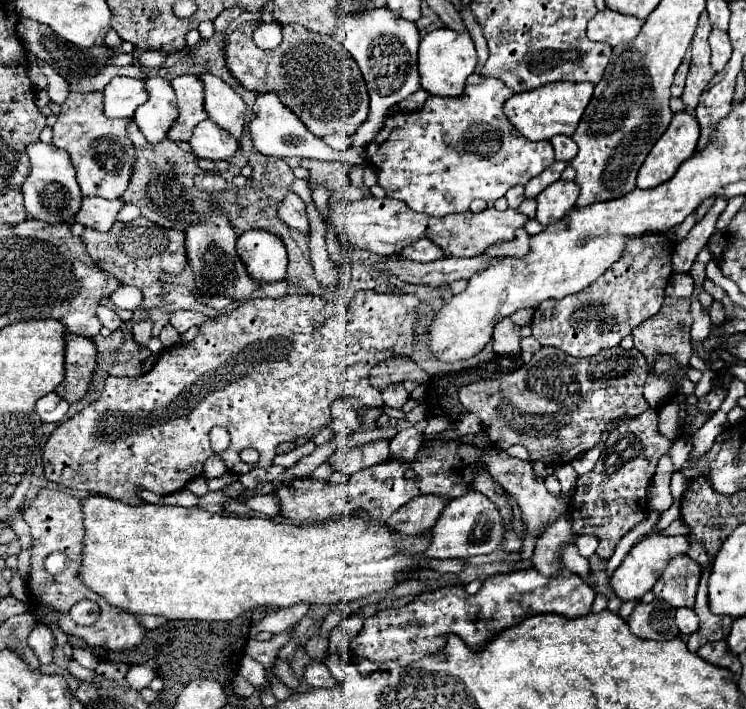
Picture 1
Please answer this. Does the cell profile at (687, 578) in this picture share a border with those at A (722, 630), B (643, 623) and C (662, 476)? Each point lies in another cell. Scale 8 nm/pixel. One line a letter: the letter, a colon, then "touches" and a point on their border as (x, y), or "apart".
A: touches (696, 589)
B: touches (665, 601)
C: apart

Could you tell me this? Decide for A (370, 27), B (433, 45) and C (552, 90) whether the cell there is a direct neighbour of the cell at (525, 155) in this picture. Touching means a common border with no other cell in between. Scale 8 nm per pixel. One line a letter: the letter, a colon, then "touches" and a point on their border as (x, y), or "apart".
A: touches (378, 131)
B: touches (454, 96)
C: touches (515, 127)

